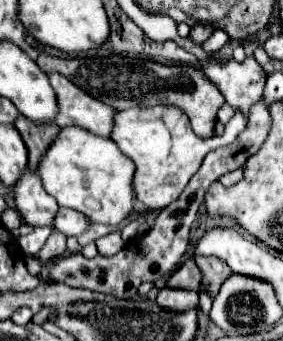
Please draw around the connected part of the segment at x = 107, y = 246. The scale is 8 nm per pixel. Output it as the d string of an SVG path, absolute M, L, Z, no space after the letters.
M114 231L114 233L108 233L108 235L100 237L96 241L96 245L98 245L98 253L100 255L114 255L116 251L120 251L124 247L124 241L122 241L120 233Z

